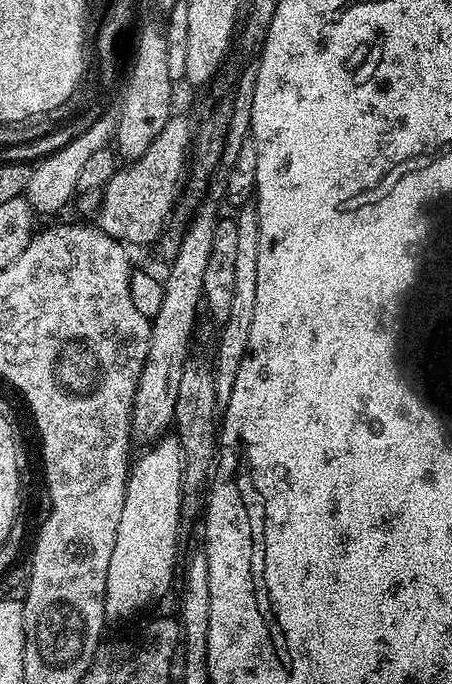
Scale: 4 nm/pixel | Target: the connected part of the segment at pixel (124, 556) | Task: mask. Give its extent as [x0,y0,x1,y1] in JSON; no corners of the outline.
[104,434,184,621]

